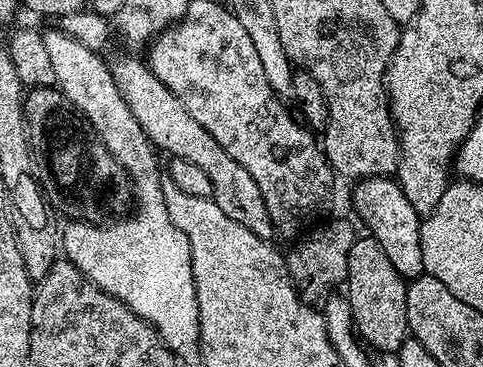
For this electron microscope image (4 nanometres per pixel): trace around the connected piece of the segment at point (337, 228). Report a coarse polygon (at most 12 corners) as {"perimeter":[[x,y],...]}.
{"perimeter":[[316,224],[286,250],[300,298],[319,303],[346,282],[357,230]]}

